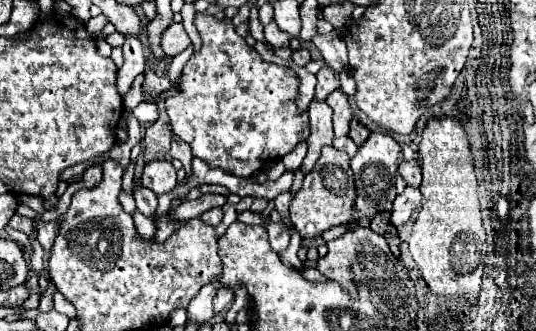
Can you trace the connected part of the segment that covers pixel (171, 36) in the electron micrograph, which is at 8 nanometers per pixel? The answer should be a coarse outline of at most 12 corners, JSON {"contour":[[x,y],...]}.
{"contour":[[172,23],[162,33],[162,49],[168,57],[190,45],[182,23]]}

